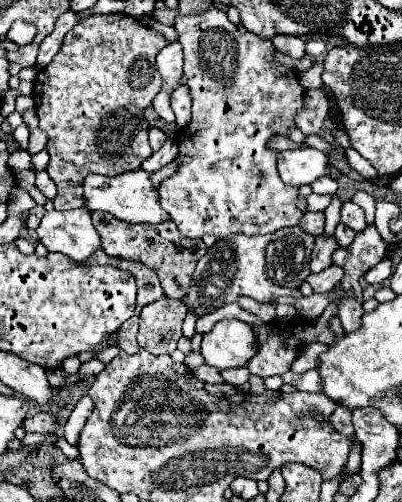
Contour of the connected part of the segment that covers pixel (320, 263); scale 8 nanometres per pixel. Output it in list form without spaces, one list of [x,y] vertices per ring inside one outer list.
[[[324,236],[316,238],[312,258],[310,258],[310,272],[322,272],[324,268],[328,268],[332,264],[330,256],[334,250],[336,250],[334,238],[324,238]]]

